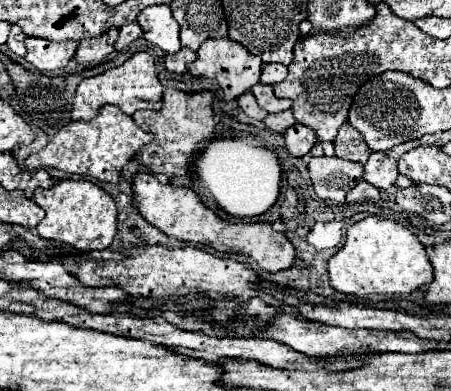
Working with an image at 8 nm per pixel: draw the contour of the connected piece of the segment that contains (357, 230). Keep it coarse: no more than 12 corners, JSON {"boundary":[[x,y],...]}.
{"boundary":[[369,216],[329,260],[333,290],[391,298],[427,286],[413,232]]}

